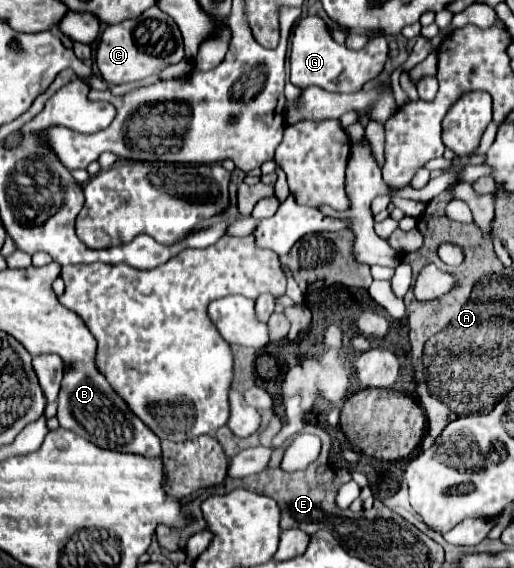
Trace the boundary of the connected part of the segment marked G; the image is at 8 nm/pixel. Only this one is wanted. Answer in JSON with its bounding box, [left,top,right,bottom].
[290,16,388,92]

